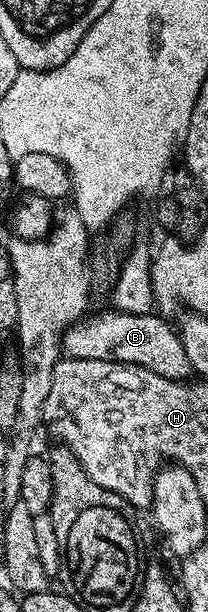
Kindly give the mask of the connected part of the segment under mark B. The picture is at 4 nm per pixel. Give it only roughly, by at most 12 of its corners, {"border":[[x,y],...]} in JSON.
{"border":[[107,312],[65,329],[68,357],[121,361],[183,381],[171,320]]}

